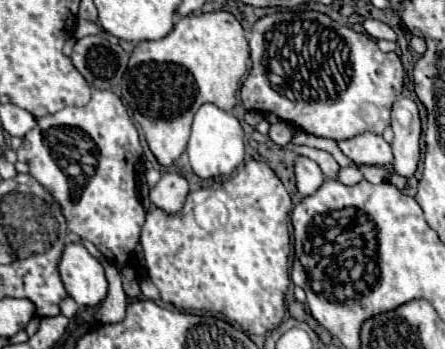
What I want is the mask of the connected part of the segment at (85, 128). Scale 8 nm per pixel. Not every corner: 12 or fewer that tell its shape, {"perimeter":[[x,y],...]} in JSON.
{"perimeter":[[122,101],[38,117],[18,159],[128,299],[146,213]]}

